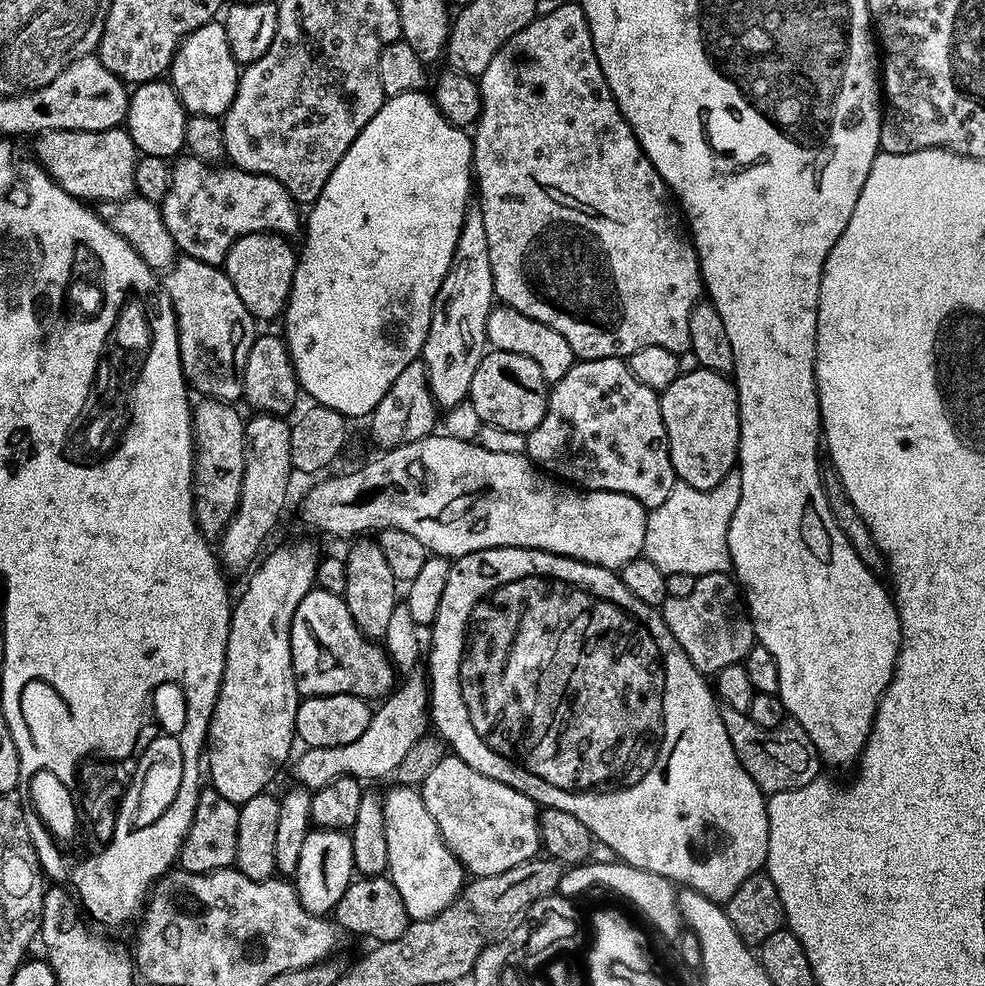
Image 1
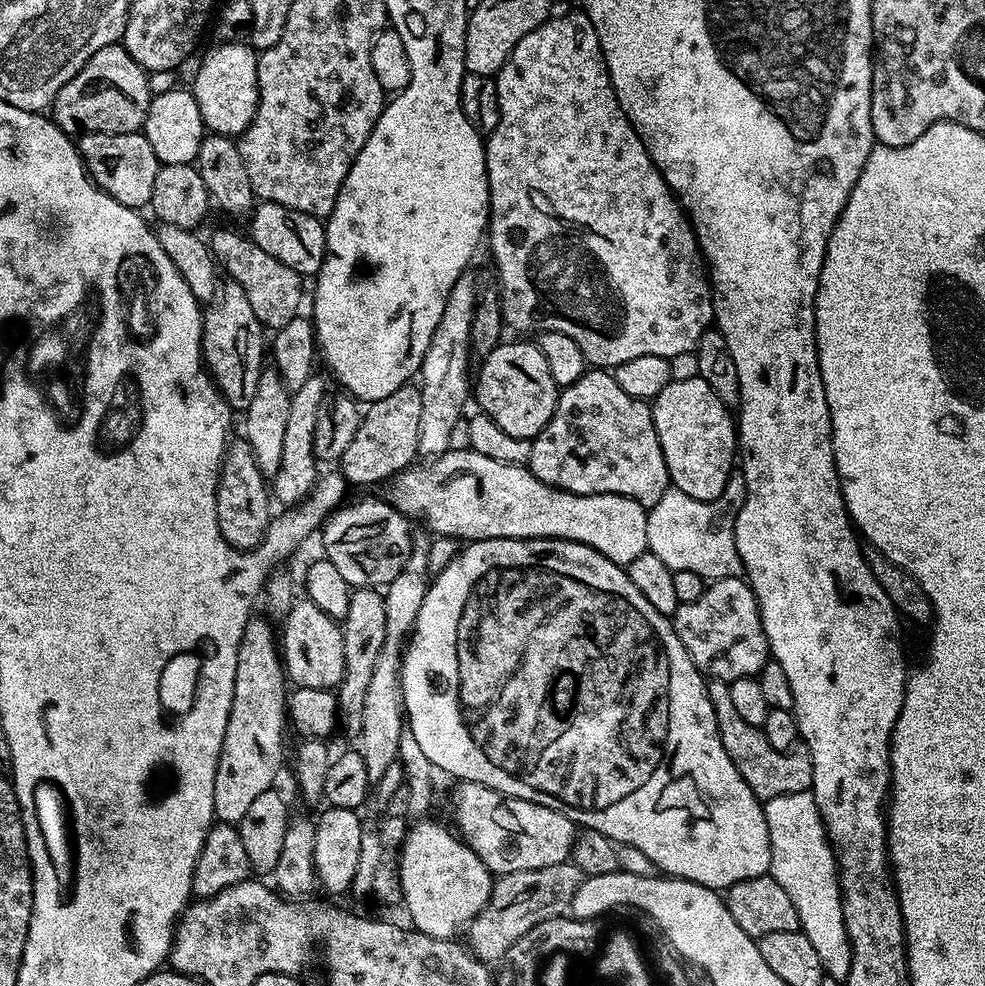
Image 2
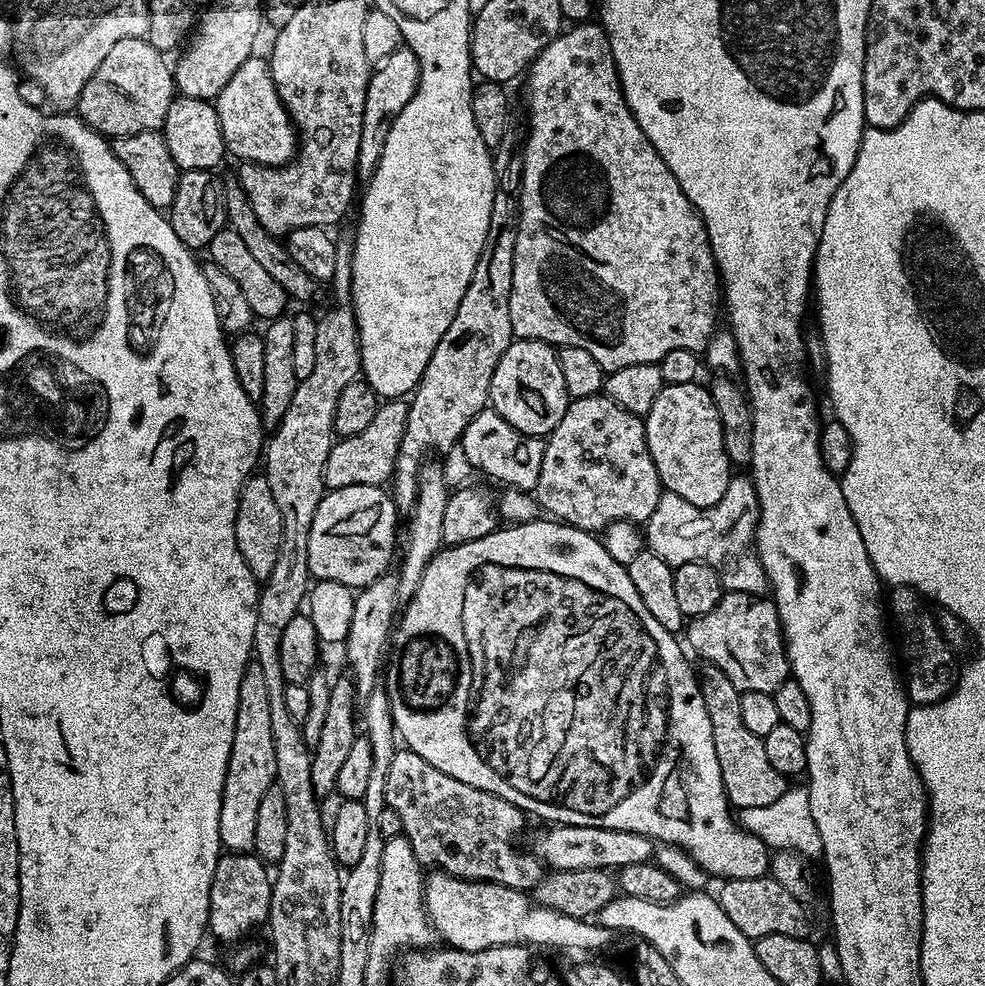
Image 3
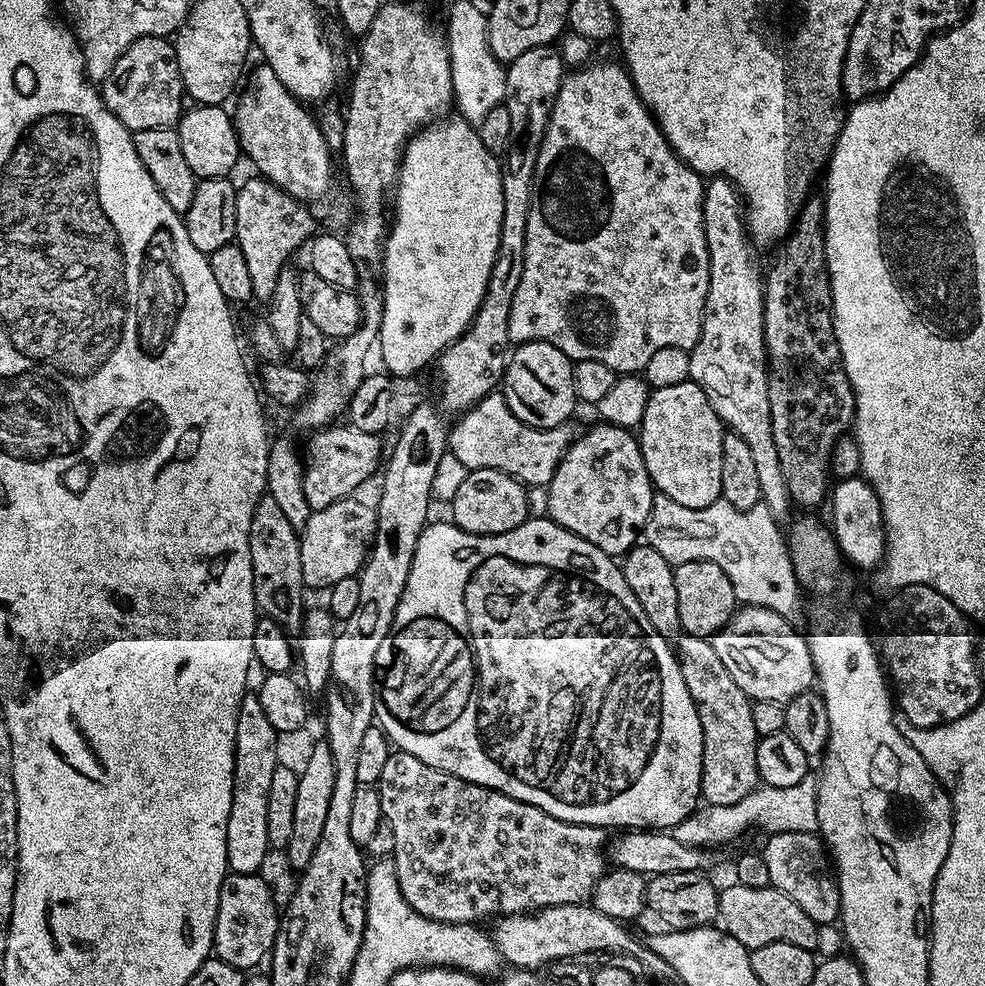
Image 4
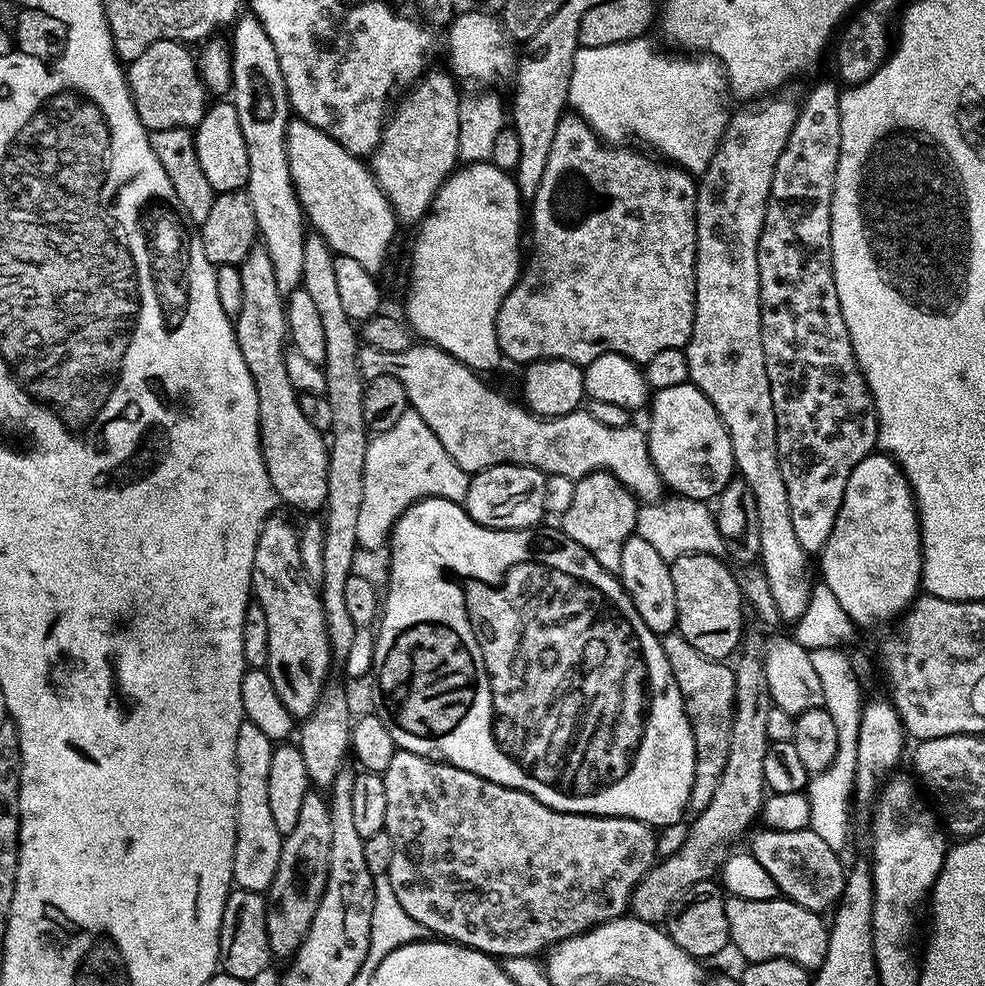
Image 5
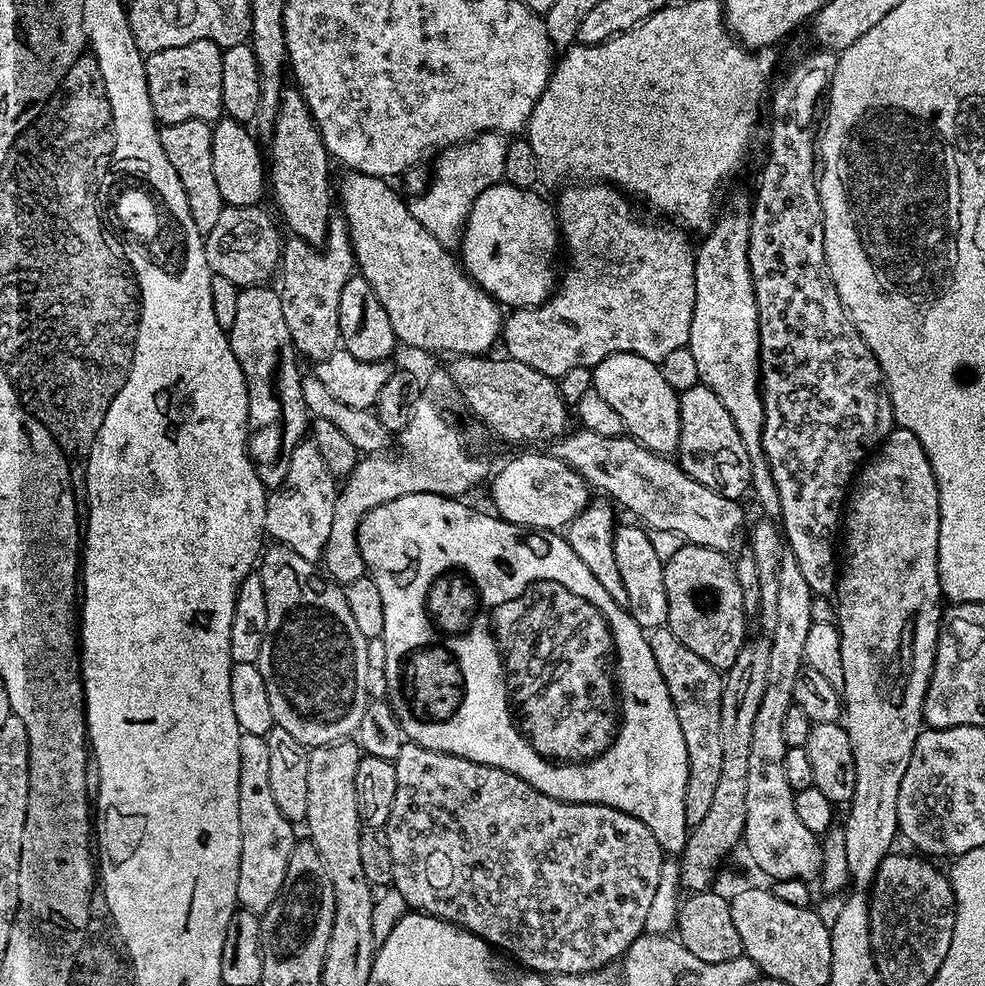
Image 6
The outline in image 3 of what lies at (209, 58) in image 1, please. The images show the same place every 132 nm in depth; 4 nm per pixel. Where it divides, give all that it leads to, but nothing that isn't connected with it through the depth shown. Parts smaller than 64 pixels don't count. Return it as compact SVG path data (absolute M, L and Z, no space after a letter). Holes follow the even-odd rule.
M253 54L248 60L242 62L242 66L238 67L238 70L234 71L234 76L230 78L224 89L217 94L214 99L216 106L216 113L218 114L218 122L222 126L222 138L224 139L224 147L229 153L232 152L237 156L237 161L247 162L249 164L263 164L269 168L279 168L280 165L289 163L295 157L298 151L298 133L292 123L292 118L289 116L287 110L284 108L284 104L278 98L276 93L276 87L274 86L274 78L272 77L272 71L268 65L268 60L265 57L260 57L259 54Z

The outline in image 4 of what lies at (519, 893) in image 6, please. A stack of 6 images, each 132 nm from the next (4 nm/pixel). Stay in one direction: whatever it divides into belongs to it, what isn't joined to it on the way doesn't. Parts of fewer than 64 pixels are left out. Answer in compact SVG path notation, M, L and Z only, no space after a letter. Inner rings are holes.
M393 751L390 758L386 758L386 766L382 770L382 778L378 785L380 789L380 801L382 802L382 814L384 820L390 822L394 830L394 850L391 860L396 863L396 877L400 883L400 889L404 897L422 914L431 920L446 922L447 924L476 924L479 916L522 916L540 911L541 908L553 908L554 906L566 906L567 904L582 904L591 897L594 886L600 881L606 871L606 832L603 828L595 828L593 824L571 824L565 820L554 818L538 806L530 806L521 800L510 798L493 788L478 786L474 782L466 782L449 772L438 770L434 766L426 766L414 754Z

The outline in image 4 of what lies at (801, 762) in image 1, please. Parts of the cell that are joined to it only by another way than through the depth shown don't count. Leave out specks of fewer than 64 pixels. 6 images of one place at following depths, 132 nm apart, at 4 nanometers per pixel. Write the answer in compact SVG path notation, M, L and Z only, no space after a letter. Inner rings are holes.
M681 635L675 641L674 651L676 653L676 662L682 670L682 682L686 682L686 690L690 690L690 698L694 698L694 706L698 710L698 722L702 722L702 778L700 779L700 794L705 805L713 804L714 806L731 806L733 802L738 802L742 798L746 798L746 794L750 794L761 783L758 774L758 758L756 757L757 735L754 730L754 714L752 713L752 701L748 695L742 690L742 686L738 686L738 682L734 682L734 674L730 674L730 670L726 670L722 658L718 658L718 654L714 650L711 639L706 636L689 636Z

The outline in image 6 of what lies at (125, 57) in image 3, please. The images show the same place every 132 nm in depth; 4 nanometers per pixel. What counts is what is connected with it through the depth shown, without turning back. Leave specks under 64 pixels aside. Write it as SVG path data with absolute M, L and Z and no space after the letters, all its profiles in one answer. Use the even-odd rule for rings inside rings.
M199 40L170 50L147 53L144 61L150 106L161 125L206 120L215 122L225 115L222 102L222 58L224 53L214 42Z

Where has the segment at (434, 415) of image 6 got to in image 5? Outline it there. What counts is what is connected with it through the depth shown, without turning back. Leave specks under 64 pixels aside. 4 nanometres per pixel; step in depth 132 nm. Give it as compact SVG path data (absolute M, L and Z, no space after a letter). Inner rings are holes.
M409 411L390 426L390 430L377 432L371 437L366 446L366 470L362 478L362 510L358 514L358 538L357 545L364 548L380 548L386 544L386 530L391 529L397 518L412 504L419 504L421 500L427 500L430 496L437 496L443 500L463 501L468 493L468 481L470 473L462 470L450 454L446 454L446 446L438 442L434 430L422 422L422 418L416 412Z

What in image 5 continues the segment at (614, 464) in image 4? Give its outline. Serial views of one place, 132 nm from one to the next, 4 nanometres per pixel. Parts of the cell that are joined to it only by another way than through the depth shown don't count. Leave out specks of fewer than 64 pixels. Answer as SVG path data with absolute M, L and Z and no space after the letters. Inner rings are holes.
M591 472L571 485L572 497L564 512L564 532L567 539L582 546L607 572L619 573L622 566L622 546L636 531L637 497L632 495L612 472Z

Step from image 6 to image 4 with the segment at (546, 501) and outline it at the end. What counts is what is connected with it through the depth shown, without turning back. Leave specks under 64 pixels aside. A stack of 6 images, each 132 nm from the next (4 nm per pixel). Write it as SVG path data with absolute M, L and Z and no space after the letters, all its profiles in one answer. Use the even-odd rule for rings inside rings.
M485 468L471 469L466 482L462 482L458 494L454 494L450 501L451 523L457 524L464 532L473 532L479 536L509 532L529 519L528 495L529 489L520 481L510 478L510 474Z

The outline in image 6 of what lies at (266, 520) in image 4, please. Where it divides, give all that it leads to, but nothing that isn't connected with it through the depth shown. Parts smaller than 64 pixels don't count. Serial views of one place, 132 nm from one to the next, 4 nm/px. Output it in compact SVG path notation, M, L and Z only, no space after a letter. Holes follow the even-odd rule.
M279 543L265 547L258 560L262 590L266 590L266 635L262 642L262 654L258 654L256 664L260 668L262 679L266 681L266 694L270 697L270 710L274 714L275 727L287 730L309 750L355 737L362 722L362 714L366 714L370 703L370 640L358 630L358 624L347 605L345 589L340 586L311 588L312 570L312 562Z

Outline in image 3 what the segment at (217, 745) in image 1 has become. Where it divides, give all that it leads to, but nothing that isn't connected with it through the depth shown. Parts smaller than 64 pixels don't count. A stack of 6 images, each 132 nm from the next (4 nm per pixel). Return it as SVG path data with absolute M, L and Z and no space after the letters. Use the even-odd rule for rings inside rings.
M252 662L242 674L242 686L238 686L238 714L234 722L234 742L230 750L230 762L226 766L226 782L222 786L222 810L218 814L218 834L221 845L227 851L253 851L254 834L258 830L258 805L261 804L266 790L270 790L275 784L276 763L274 762L274 737L270 730L270 697L262 675L262 666Z

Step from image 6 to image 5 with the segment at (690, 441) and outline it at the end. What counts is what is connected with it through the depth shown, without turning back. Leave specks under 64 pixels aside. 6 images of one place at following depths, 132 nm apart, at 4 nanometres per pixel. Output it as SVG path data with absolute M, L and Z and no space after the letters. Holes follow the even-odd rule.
M689 382L682 386L666 386L655 389L650 400L652 417L646 423L646 435L650 458L658 470L663 487L673 488L677 497L685 500L711 501L719 496L722 489L734 478L736 472L736 459L730 446L730 434L710 398L702 394L695 384Z

